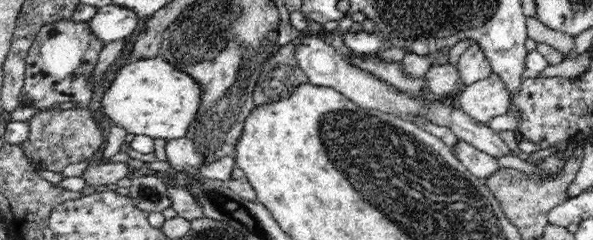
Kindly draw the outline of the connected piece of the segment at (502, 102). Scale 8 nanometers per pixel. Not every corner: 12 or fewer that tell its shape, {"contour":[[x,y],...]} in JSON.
{"contour":[[500,76],[467,85],[460,108],[482,125],[512,103]]}

